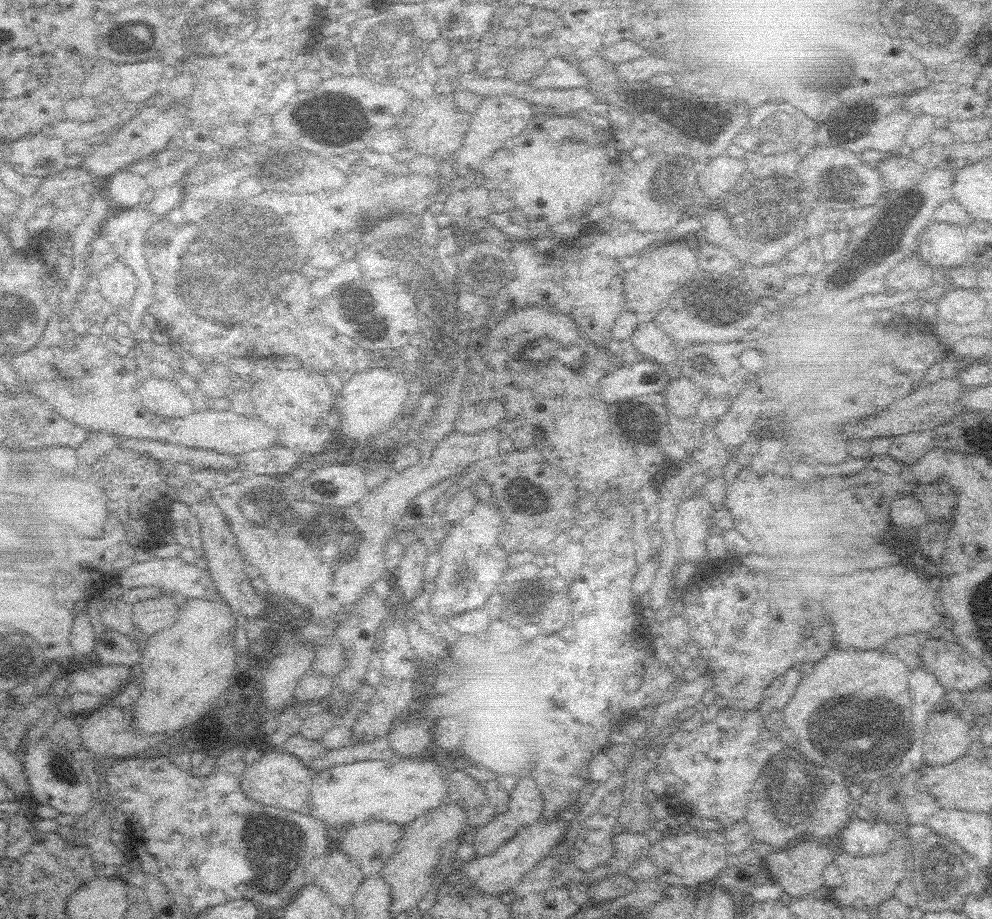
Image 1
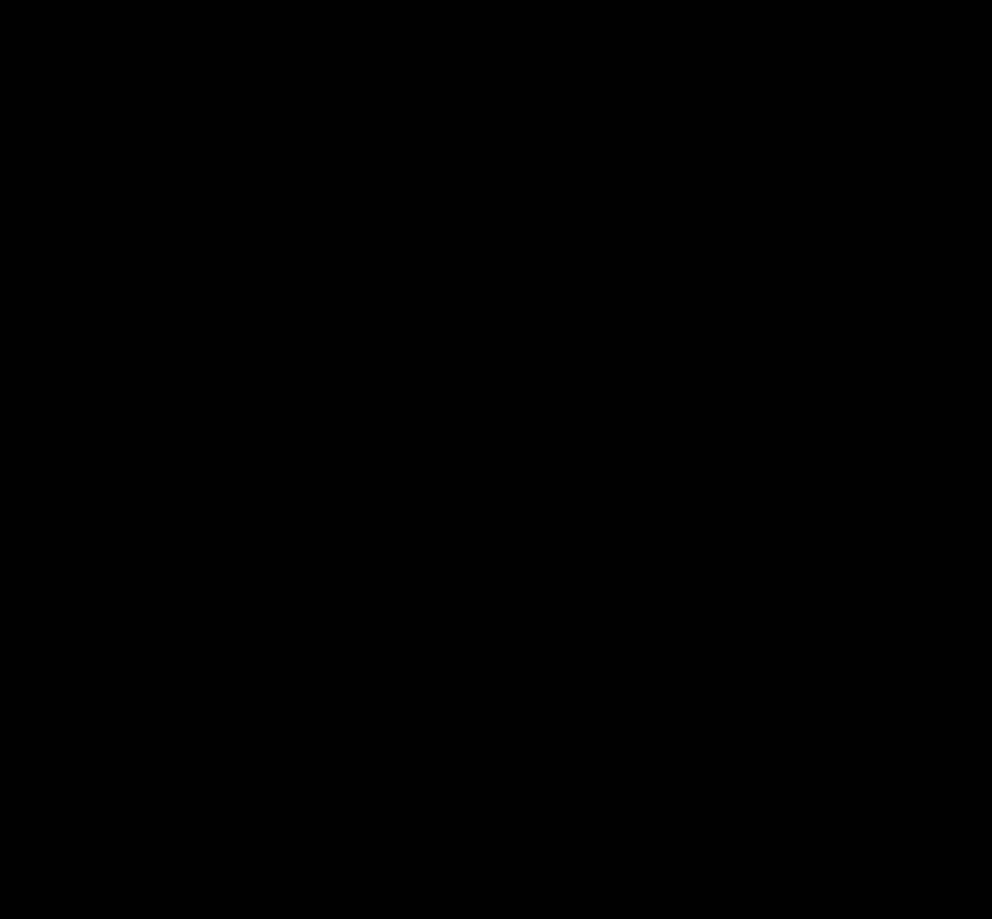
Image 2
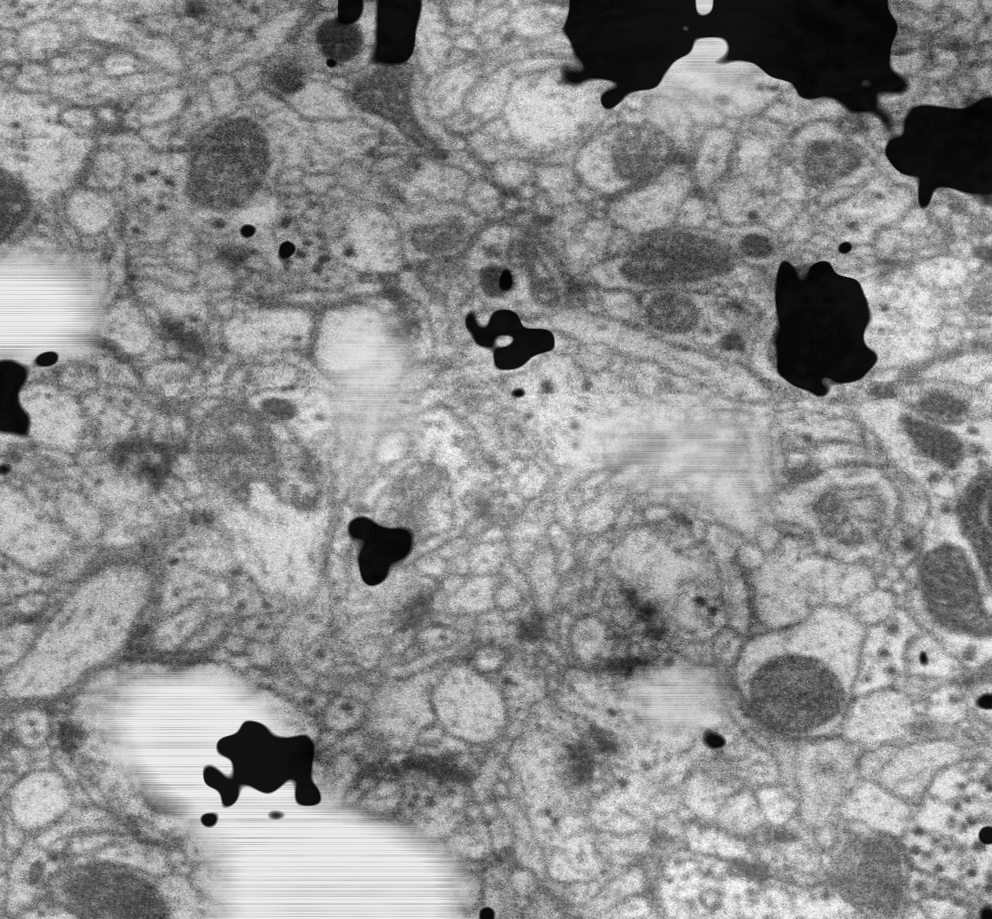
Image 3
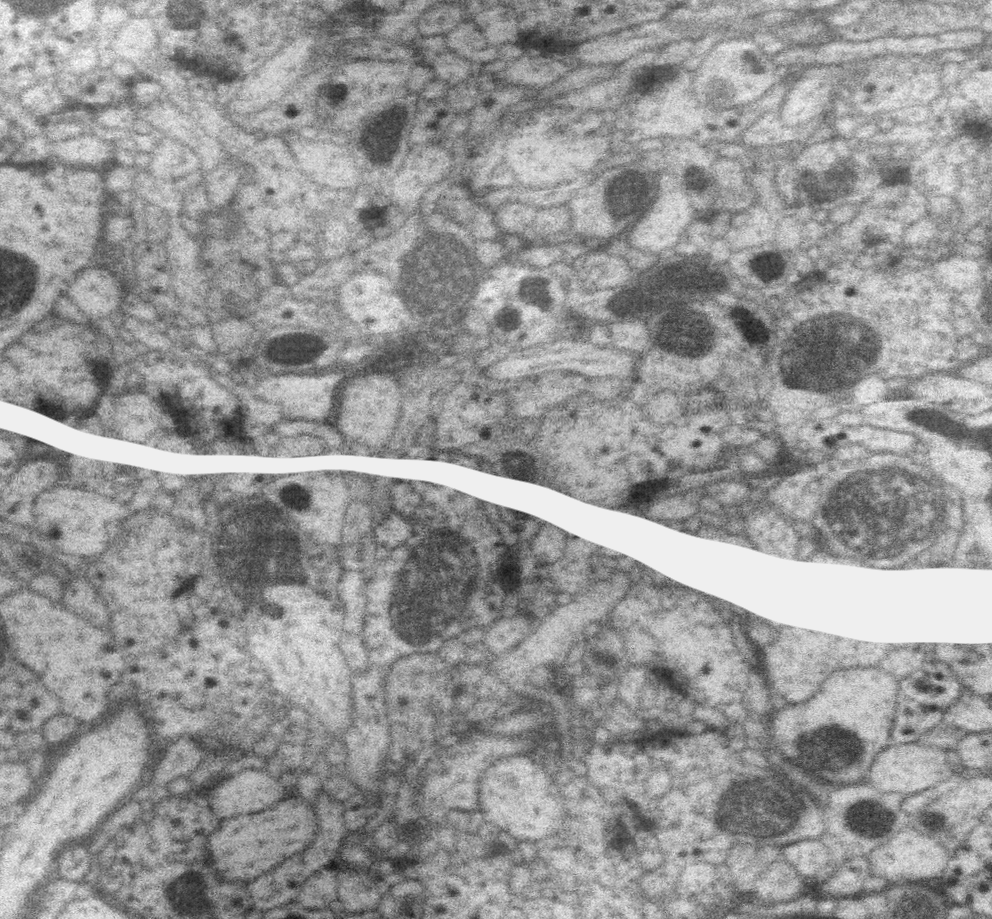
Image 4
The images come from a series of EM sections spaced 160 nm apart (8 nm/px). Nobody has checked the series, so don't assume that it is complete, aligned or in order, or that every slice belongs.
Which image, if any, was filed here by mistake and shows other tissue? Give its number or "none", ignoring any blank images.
none

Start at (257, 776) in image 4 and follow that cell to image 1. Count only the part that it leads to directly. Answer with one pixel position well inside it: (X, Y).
(279, 779)

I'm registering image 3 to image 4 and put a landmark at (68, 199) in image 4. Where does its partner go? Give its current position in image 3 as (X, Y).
(68, 128)

